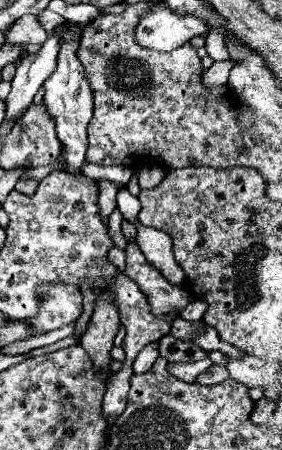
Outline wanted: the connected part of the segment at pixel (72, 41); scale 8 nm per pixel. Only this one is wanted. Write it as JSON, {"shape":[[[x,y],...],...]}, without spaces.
{"shape":[[[71,28],[67,32],[63,32],[63,50],[59,50],[59,58],[57,58],[57,68],[55,72],[45,80],[43,90],[43,104],[47,108],[47,114],[53,118],[55,122],[55,130],[57,130],[57,140],[61,144],[61,156],[63,156],[63,164],[65,170],[73,176],[79,176],[83,166],[87,164],[87,126],[89,120],[93,116],[93,94],[89,88],[89,82],[83,74],[83,66],[77,60],[77,46],[79,46],[79,30]]]}

